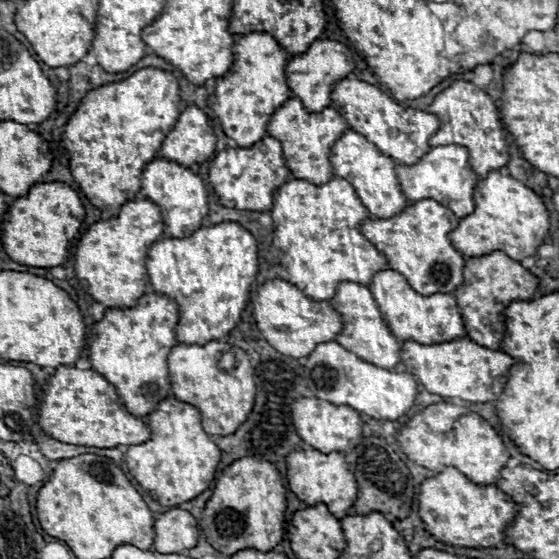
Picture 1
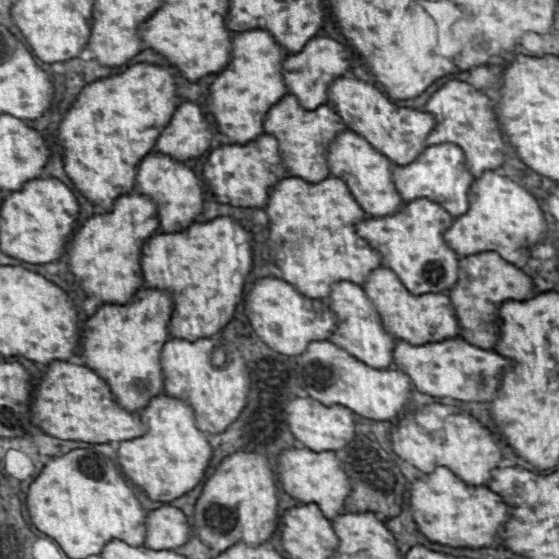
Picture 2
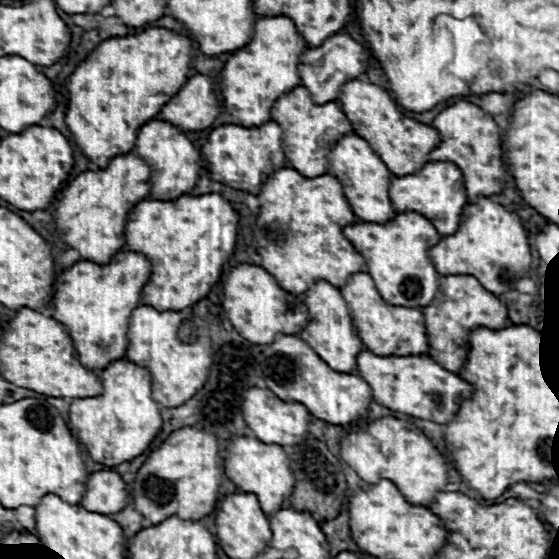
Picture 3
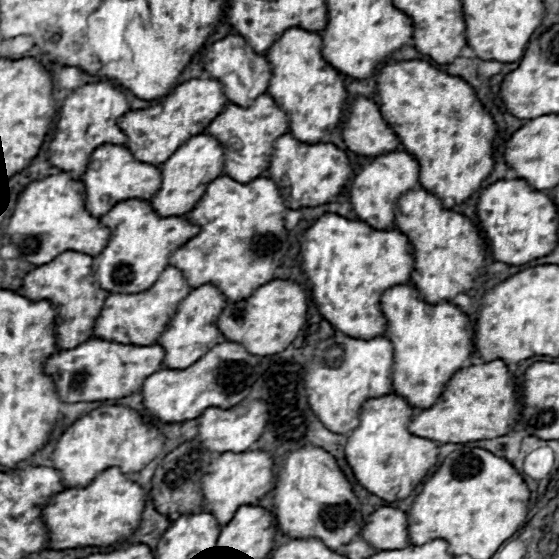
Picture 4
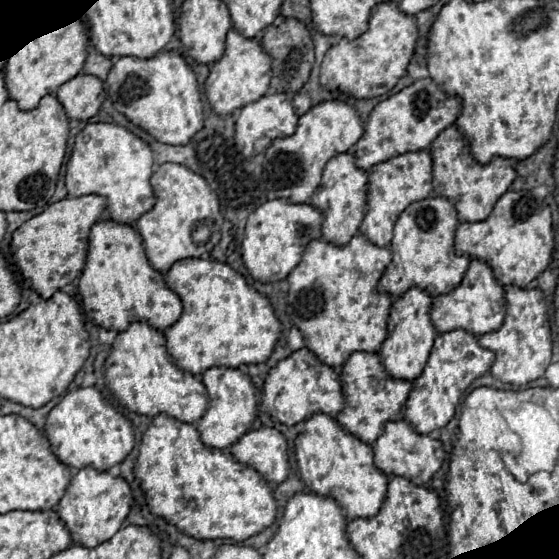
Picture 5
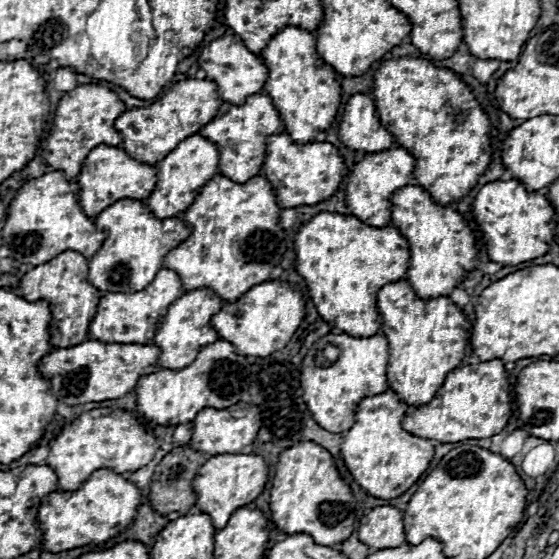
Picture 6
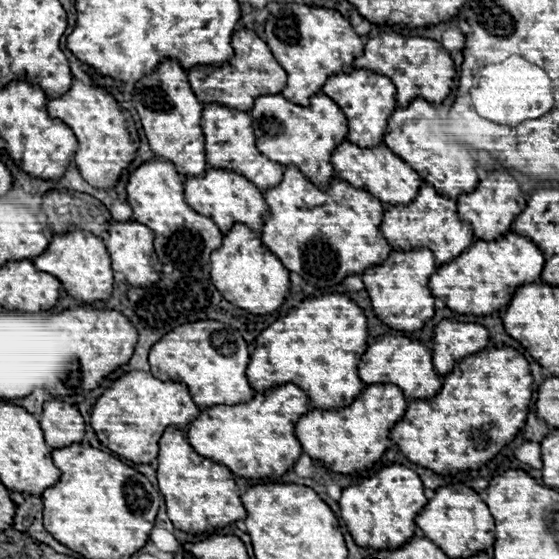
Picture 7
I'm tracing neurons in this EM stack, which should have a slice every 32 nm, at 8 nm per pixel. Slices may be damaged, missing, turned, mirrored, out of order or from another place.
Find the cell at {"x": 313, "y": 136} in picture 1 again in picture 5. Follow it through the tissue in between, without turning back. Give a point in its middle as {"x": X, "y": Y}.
{"x": 372, "y": 399}

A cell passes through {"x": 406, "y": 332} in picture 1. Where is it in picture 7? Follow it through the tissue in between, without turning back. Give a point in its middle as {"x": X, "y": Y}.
{"x": 229, "y": 145}

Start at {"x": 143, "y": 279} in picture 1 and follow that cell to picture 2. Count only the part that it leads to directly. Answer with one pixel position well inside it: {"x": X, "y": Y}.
{"x": 104, "y": 254}

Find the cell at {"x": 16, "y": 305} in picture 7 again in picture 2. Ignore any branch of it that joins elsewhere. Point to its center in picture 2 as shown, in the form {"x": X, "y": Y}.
{"x": 307, "y": 539}

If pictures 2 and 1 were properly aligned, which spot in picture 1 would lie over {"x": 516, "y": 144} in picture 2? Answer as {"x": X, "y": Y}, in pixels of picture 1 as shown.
{"x": 523, "y": 144}

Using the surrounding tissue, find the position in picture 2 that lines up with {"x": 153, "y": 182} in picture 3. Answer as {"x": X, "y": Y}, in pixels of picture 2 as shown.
{"x": 162, "y": 215}

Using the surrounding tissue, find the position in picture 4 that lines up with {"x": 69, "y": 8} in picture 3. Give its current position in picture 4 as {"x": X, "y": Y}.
{"x": 509, "y": 58}

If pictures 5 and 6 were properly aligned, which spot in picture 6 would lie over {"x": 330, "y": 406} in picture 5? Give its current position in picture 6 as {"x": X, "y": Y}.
{"x": 286, "y": 143}

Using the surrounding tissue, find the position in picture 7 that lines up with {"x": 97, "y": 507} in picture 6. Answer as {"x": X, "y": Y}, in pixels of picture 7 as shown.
{"x": 37, "y": 142}

